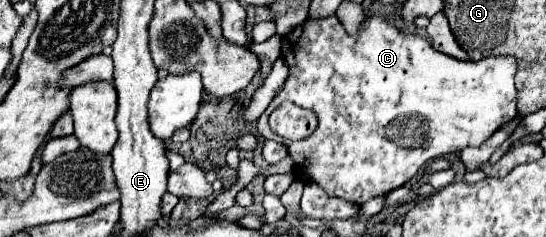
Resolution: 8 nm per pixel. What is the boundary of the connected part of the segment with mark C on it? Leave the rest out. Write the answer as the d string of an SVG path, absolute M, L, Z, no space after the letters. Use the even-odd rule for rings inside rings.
M337 16L323 18L323 20L306 20L301 25L293 28L287 36L283 36L283 58L285 58L285 62L289 66L289 78L287 78L281 94L277 94L277 98L269 104L265 114L257 120L257 130L265 140L275 140L275 142L281 142L281 144L285 144L289 148L289 156L295 160L295 166L297 166L295 172L303 174L303 178L307 178L307 182L315 180L319 186L325 188L325 192L329 196L339 196L339 198L343 198L343 200L347 200L351 204L357 204L357 206L365 204L371 198L389 194L391 190L403 186L407 180L411 180L419 172L419 168L423 168L427 162L431 162L431 160L435 160L439 156L445 156L445 154L451 154L451 152L461 152L467 146L481 146L493 132L497 132L501 126L505 126L507 122L511 122L517 116L517 90L515 90L515 84L513 84L513 68L517 64L515 64L513 56L497 56L497 58L489 56L489 58L483 58L479 62L455 60L455 58L451 58L451 56L447 56L443 52L437 52L423 36L419 36L419 34L403 34L395 26L387 24L387 20L383 16L367 18L367 22L363 24L363 28L359 30L357 36L349 36L343 30L343 26L337 20ZM285 98L289 102L295 102L301 108L315 110L315 114L319 118L319 126L313 132L313 136L307 136L303 140L287 140L287 138L281 138L279 134L271 132L271 128L267 124L267 118Z

